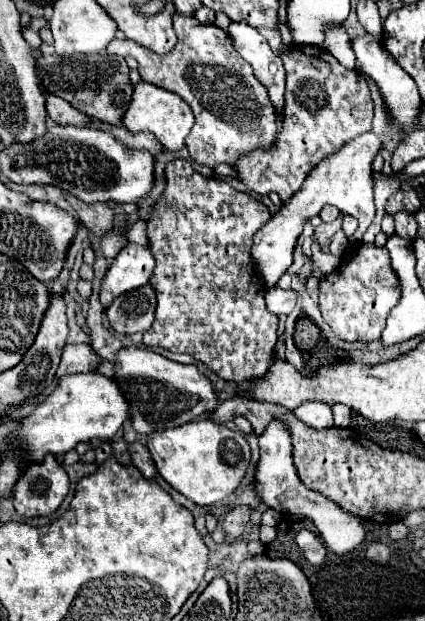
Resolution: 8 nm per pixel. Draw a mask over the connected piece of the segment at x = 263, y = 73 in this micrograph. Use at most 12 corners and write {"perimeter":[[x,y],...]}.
{"perimeter":[[245,21],[227,31],[281,111],[285,69],[265,37]]}

